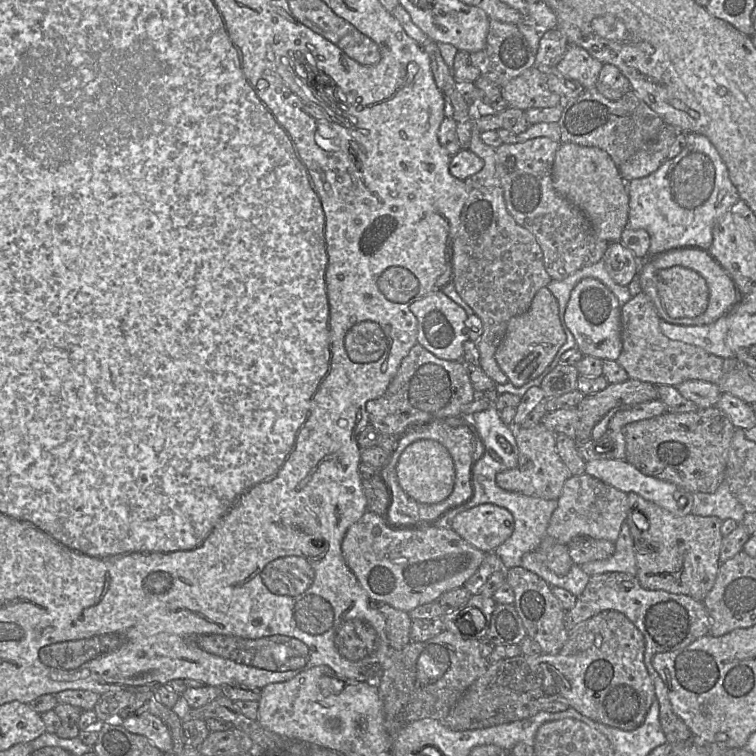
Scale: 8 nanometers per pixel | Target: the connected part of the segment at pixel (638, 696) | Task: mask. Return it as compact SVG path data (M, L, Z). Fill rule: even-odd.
M615 610L602 611L589 619L583 621L568 632L568 638L559 653L551 655L541 653L537 656L519 655L512 658L500 660L488 665L484 673L471 685L463 697L457 702L442 723L452 731L467 731L476 729L485 729L493 726L507 724L519 720L530 718L540 711L545 711L546 707L552 702L567 703L571 708L601 724L618 728L624 731L633 731L641 726L646 715L656 699L655 688L652 679L644 664L645 639L641 631L624 615Z

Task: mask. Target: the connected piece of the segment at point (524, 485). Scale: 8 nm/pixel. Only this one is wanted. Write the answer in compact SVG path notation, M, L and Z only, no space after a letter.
M539 423L532 428L514 426L513 435L518 447L518 464L515 468L499 472L497 485L507 491L547 500L557 500L565 481L572 476L556 449L556 434Z

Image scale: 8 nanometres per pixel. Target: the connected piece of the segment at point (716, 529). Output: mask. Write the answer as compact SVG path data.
M627 493L626 522L634 543L637 578L648 590L664 590L703 601L714 586L720 567L723 520L692 513L676 516L637 493Z

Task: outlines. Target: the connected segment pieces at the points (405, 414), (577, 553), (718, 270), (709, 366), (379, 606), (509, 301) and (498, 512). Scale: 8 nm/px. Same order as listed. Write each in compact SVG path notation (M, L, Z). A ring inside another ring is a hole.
M416 343L401 361L385 393L366 403L366 411L369 424L380 435L391 434L398 437L415 426L461 415L463 407L477 396L467 373L467 365L463 361L437 358Z
M576 537L569 543L569 554L576 565L605 560L615 552L615 542L591 537Z
M683 247L672 249L663 253L659 253L650 257L647 261L653 261L657 269L666 269L672 266L682 266L692 269L699 273L706 281L708 286L708 310L706 310L701 316L696 319L671 319L664 317L664 321L671 324L688 324L693 325L707 325L715 322L722 316L729 313L737 304L741 301L741 296L736 287L735 282L729 273L708 253L707 250L703 250L697 247ZM699 322L699 324L694 324Z
M644 292L638 293L620 308L622 351L618 364L630 379L676 387L687 380L718 383L723 376L724 358L704 349L666 337L660 328L662 321L654 303Z
M370 601L370 605L385 617L386 636L393 651L400 651L411 642L410 628L412 620L407 612L383 602Z
M474 121L469 150L483 160L483 168L464 180L468 198L461 212L460 226L453 245L453 284L458 295L482 322L482 333L476 342L479 366L495 383L505 384L509 382L509 379L499 368L495 360L495 352L505 335L507 325L513 317L521 315L529 309L535 294L541 288L546 287L552 279L545 270L543 253L535 236L518 225L508 213L503 188L496 171L495 148L482 141L481 133Z
M481 504L458 513L451 528L474 547L492 553L514 529L514 518L505 508Z

